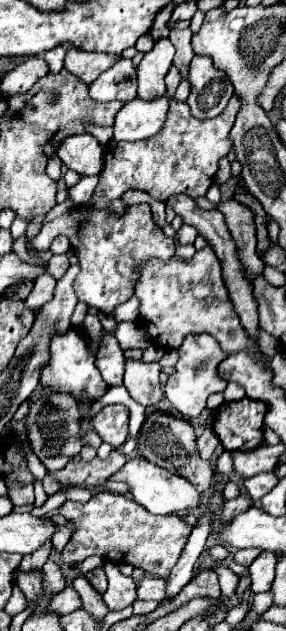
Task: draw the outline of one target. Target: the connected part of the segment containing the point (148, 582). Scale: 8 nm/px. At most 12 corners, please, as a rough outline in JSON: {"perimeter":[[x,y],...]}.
{"perimeter":[[144,577],[138,599],[164,601],[166,579]]}

